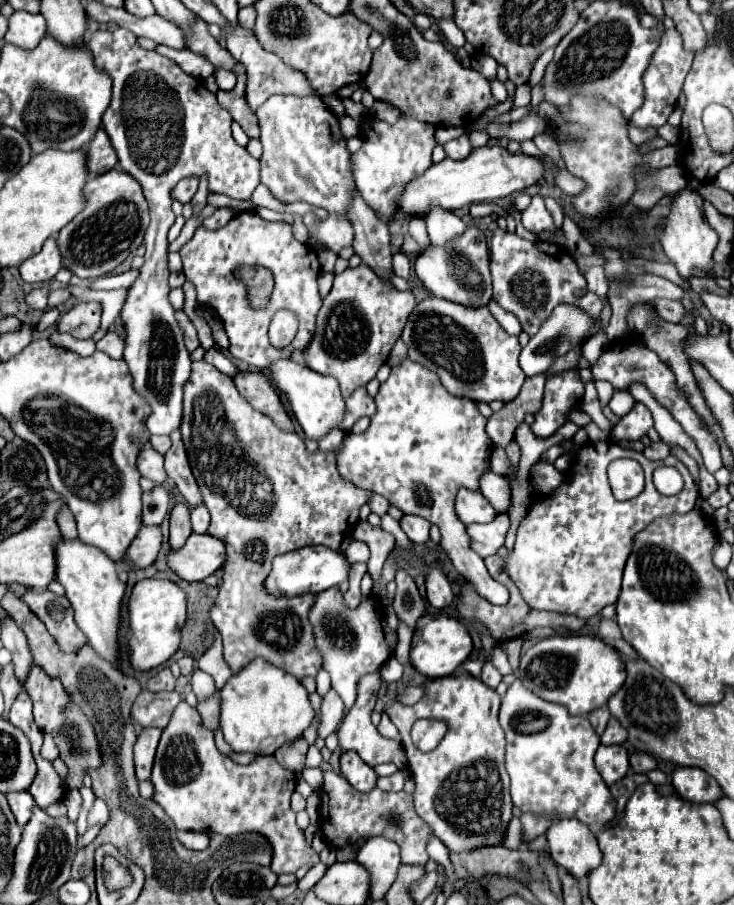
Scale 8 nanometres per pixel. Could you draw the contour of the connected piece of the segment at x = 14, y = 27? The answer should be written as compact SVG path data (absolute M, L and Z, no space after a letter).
M14 11L8 19L8 33L6 41L24 49L34 49L40 39L46 33L46 21L40 17L40 13L28 13L28 11Z

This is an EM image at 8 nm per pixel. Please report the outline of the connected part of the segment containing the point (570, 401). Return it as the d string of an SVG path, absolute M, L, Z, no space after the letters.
M568 369L548 377L542 407L530 425L532 433L542 439L554 435L568 421L568 413L572 409L578 409L582 399L584 383L578 375L578 369Z

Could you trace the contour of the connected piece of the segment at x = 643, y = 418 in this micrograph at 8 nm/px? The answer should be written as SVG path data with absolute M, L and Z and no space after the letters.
M634 403L632 411L620 419L620 423L614 427L616 439L640 439L648 429L652 427L652 413L642 403Z

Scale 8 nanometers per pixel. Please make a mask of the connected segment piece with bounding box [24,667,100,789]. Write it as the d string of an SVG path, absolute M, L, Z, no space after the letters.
M40 667L30 669L30 673L24 681L24 691L30 695L30 699L34 703L36 725L42 731L54 735L54 741L60 749L60 759L68 765L68 775L66 775L68 789L78 789L82 785L84 769L100 765L100 755L98 755L96 737L92 735L92 725L88 725L88 721L84 721L84 715L80 713L80 709L76 709L76 705L70 703L60 681L46 677L46 673Z

